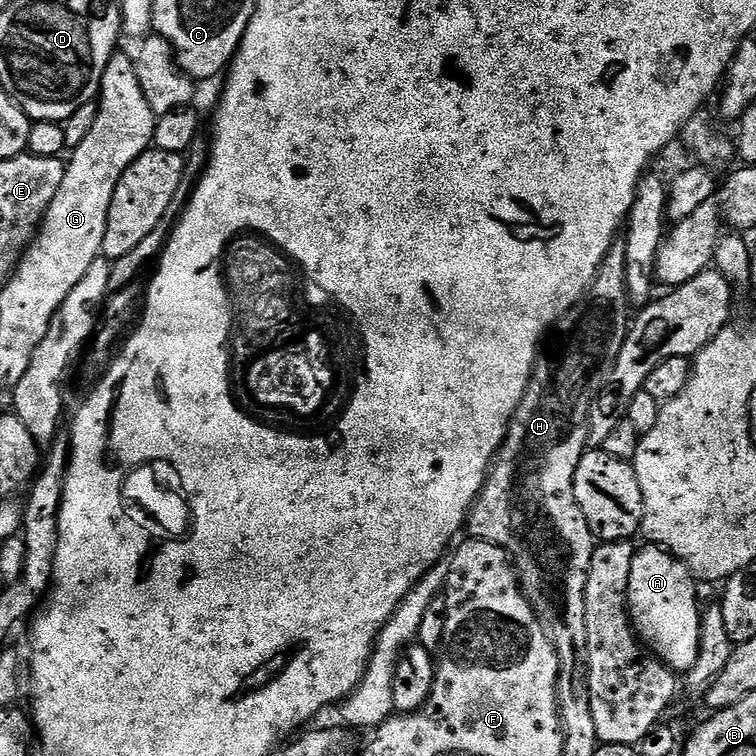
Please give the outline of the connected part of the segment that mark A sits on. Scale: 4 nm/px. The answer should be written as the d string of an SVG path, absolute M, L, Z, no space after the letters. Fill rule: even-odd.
M641 547L634 566L630 566L628 614L632 617L632 627L652 655L677 674L688 673L694 662L698 662L702 604L696 601L696 587L691 570L664 548Z

